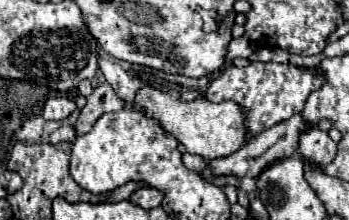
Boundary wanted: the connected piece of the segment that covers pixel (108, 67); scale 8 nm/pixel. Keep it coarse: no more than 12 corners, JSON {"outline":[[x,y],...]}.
{"outline":[[101,58],[99,70],[127,102],[143,86],[113,58]]}

